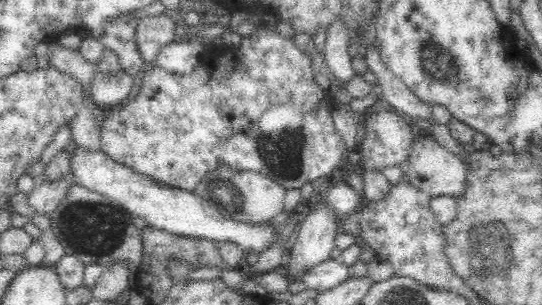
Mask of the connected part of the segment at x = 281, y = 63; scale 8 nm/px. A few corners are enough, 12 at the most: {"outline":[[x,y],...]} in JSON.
{"outline":[[262,30],[160,67],[99,114],[101,150],[194,192],[286,190],[348,150],[333,91]]}

